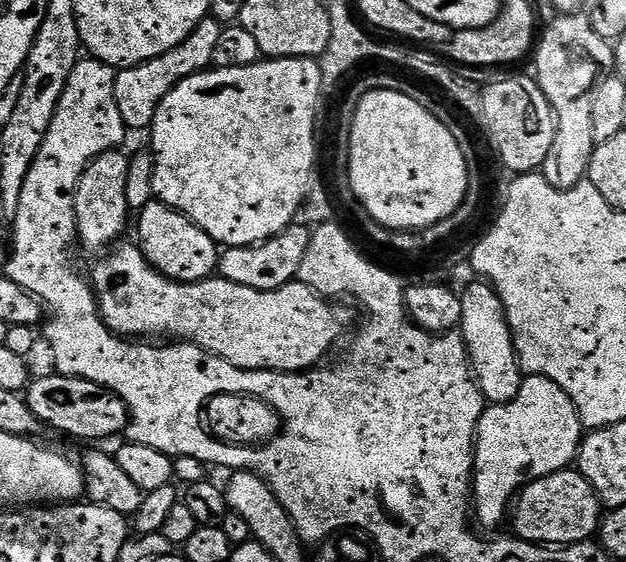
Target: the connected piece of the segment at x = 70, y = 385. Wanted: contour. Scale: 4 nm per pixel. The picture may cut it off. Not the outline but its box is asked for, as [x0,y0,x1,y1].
[26,375,128,440]

